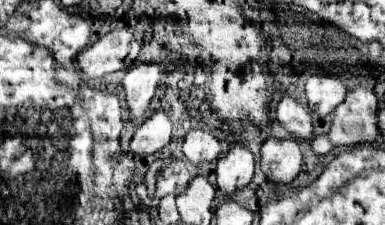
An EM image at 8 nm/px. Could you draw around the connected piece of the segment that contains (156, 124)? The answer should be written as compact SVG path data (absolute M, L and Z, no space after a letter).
M154 111L134 133L130 141L132 153L152 155L172 139L172 121L166 111Z

